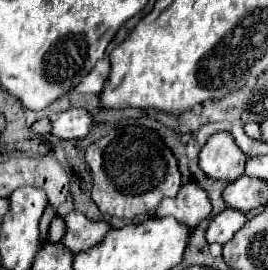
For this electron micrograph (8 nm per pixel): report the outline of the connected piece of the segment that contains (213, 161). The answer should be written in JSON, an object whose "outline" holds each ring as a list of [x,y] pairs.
{"outline":[[[216,133],[208,137],[198,155],[200,169],[210,179],[222,181],[234,181],[236,177],[244,175],[246,159],[248,157],[240,153],[240,147],[236,147],[230,133]]]}

